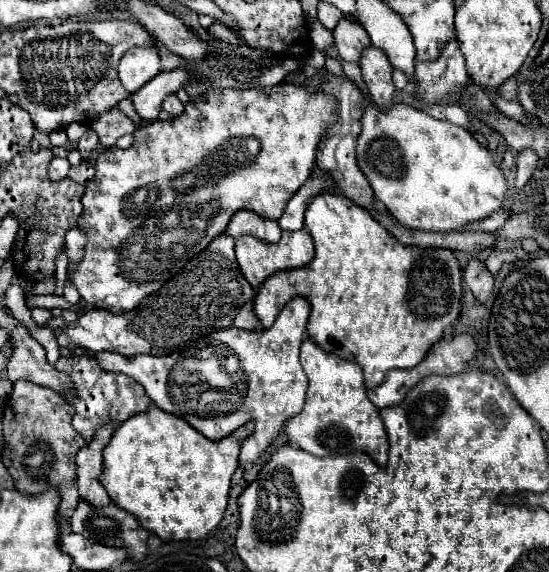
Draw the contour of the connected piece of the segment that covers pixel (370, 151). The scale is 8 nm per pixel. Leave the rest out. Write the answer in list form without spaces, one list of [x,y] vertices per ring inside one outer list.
[[[396,103],[390,113],[378,113],[378,109],[370,105],[362,117],[362,133],[358,137],[356,153],[358,165],[374,189],[374,197],[386,205],[400,225],[408,229],[436,233],[460,231],[468,223],[490,217],[506,203],[506,177],[494,165],[488,149],[484,149],[466,129],[450,121],[434,119],[410,105]]]

